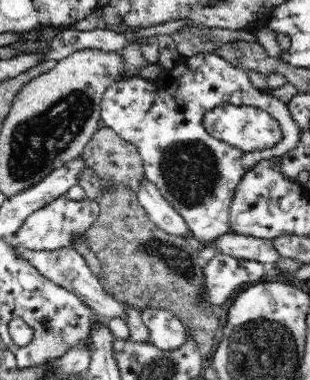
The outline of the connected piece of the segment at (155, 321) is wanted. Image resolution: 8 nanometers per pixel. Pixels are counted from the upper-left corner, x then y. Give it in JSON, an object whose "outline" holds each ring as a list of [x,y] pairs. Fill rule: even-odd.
{"outline":[[[157,308],[143,309],[140,313],[151,334],[151,345],[169,351],[179,349],[187,341],[188,331],[173,313]]]}

